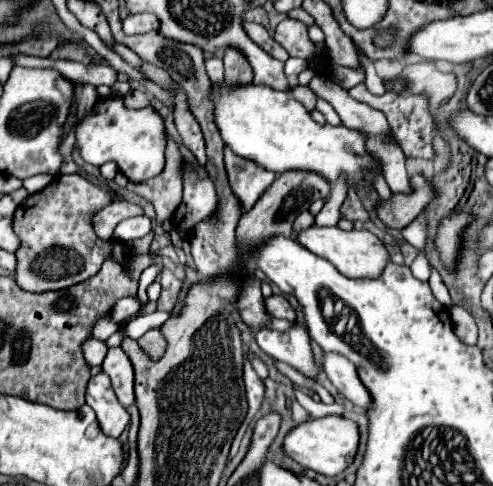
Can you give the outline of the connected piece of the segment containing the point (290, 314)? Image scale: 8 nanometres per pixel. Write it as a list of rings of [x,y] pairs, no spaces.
[[[270,296],[264,300],[266,310],[274,316],[274,318],[286,318],[290,322],[296,322],[296,310],[288,304],[288,300],[284,296]]]

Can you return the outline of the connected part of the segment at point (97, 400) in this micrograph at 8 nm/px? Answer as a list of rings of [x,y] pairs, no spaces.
[[[100,372],[98,376],[92,376],[86,386],[86,404],[94,410],[102,432],[106,436],[118,438],[124,432],[124,428],[130,424],[130,414],[118,402],[108,382],[110,378],[104,372]]]

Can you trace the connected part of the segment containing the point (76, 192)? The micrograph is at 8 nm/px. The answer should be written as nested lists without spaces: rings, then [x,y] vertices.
[[[78,174],[58,176],[44,190],[28,196],[14,212],[14,232],[20,238],[20,248],[16,250],[16,284],[28,292],[62,290],[94,276],[106,258],[122,262],[126,254],[128,266],[128,248],[118,240],[98,240],[88,220],[92,212],[110,202],[112,198],[106,190]]]

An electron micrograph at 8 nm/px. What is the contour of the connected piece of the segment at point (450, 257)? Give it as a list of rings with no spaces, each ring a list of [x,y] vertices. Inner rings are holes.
[[[456,214],[456,216],[448,216],[442,220],[440,224],[440,232],[436,236],[436,248],[440,252],[442,262],[446,264],[446,268],[452,270],[454,266],[454,258],[458,252],[458,244],[460,244],[460,230],[472,220],[472,216],[468,214]]]

